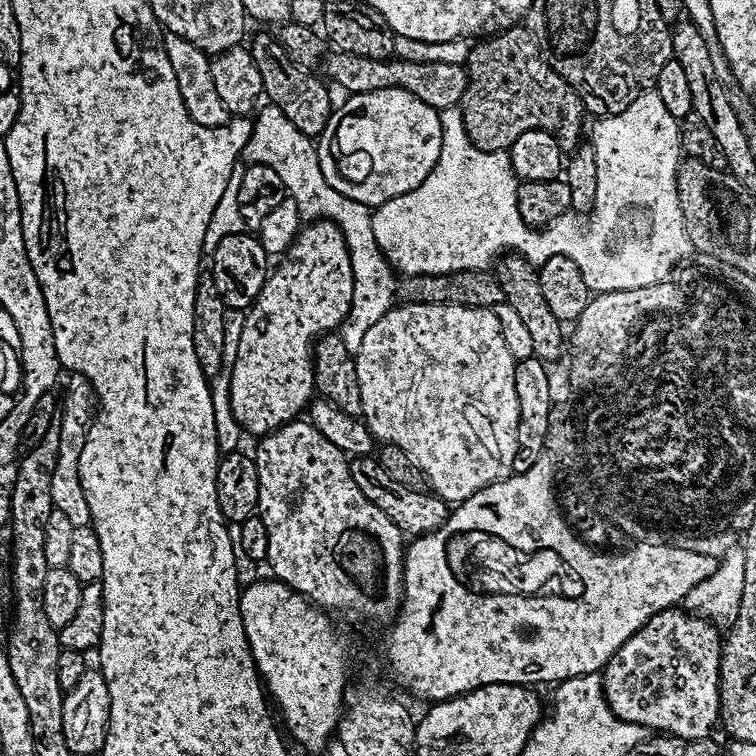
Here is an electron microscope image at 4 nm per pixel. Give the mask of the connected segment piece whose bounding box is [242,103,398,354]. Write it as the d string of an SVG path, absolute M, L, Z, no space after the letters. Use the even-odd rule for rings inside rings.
M265 103L255 113L252 133L242 156L248 164L270 166L270 170L282 178L285 193L297 200L305 217L330 220L342 230L344 240L348 243L350 266L354 270L354 298L348 318L340 325L338 335L342 342L346 342L346 350L355 354L362 346L366 330L370 330L370 326L374 326L374 322L389 312L398 300L397 273L378 246L378 238L374 238L373 209L356 204L350 198L338 194L334 186L330 186L320 169L313 137L302 134L302 130L298 130L298 126L294 126L294 122L290 122L290 118L278 110L278 106Z

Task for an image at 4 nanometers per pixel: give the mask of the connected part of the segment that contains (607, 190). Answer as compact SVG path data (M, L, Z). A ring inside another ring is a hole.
M649 90L638 94L638 98L634 98L634 102L630 102L630 106L626 106L626 110L622 110L622 114L614 114L613 116L601 116L595 121L596 125L591 125L590 143L592 148L596 151L596 161L598 162L598 194L594 196L594 206L592 207L590 215L598 220L598 224L602 222L602 232L596 232L596 240L584 240L584 236L588 236L588 232L584 228L580 228L580 240L576 240L576 226L578 222L578 214L575 211L568 211L564 216L559 216L555 223L548 226L546 235L550 239L556 240L556 248L554 248L555 255L564 256L572 254L572 261L580 262L582 266L578 266L578 270L582 270L582 274L586 274L586 286L594 286L594 294L602 292L616 292L616 286L622 286L622 290L634 290L638 286L650 286L656 284L656 276L658 276L658 284L663 282L662 274L666 268L674 268L673 261L668 258L660 258L659 260L643 260L644 255L655 253L657 250L666 250L672 248L676 244L676 232L678 236L678 205L676 203L676 170L678 167L678 137L680 134L680 121L676 120L671 114L670 110L666 110L666 105L662 103L662 98L658 98L658 94L654 90Z

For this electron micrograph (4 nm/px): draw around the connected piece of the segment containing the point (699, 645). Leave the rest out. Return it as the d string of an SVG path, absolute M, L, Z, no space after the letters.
M673 606L663 608L660 612L656 612L648 619L647 622L631 636L627 642L619 648L608 659L608 663L602 669L602 679L604 681L604 697L610 706L610 710L619 720L625 720L631 724L637 724L643 728L651 730L656 734L667 734L677 736L683 740L706 740L713 735L712 727L717 727L720 719L720 694L717 689L720 686L720 650L722 647L722 632L719 632L714 625L708 621L708 618L692 618L696 620L688 620L689 613L683 612L683 607Z

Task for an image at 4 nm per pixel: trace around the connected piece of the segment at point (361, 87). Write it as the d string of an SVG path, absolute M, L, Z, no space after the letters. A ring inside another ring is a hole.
M333 51L327 57L327 79L333 85L345 88L345 93L369 92L370 90L386 90L397 88L414 94L414 98L422 98L426 106L435 108L455 108L460 103L462 94L466 94L468 85L468 69L464 64L451 64L450 62L410 62L393 58L391 60L378 60L376 58L358 58L358 54L346 54Z

